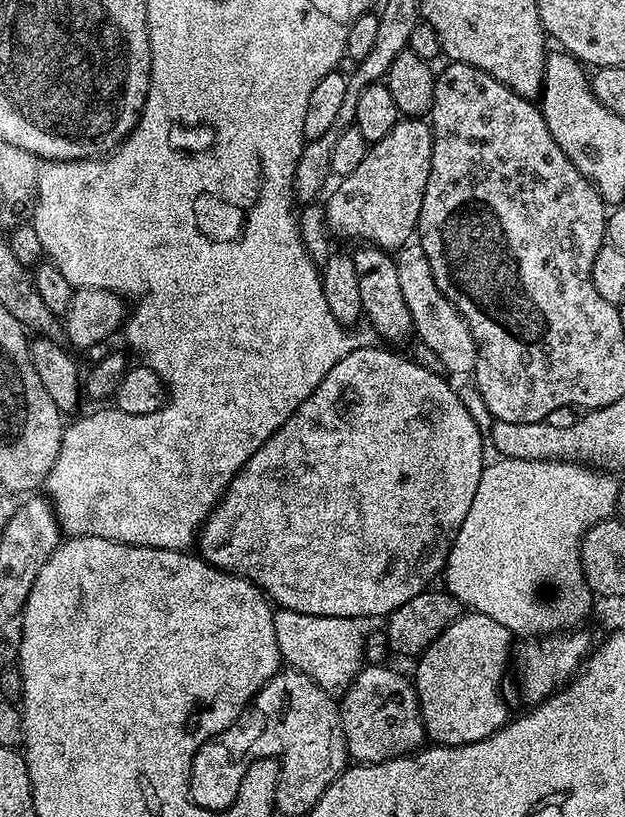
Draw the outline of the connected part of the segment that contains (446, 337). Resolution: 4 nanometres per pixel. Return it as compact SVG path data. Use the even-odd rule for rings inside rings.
M409 242L395 253L394 259L398 266L398 286L410 312L415 335L420 335L421 342L436 355L441 364L439 367L445 373L464 376L468 372L469 375L476 366L476 343L470 334L470 326L466 326L455 306L445 298L442 290L438 290L422 246L418 242Z

